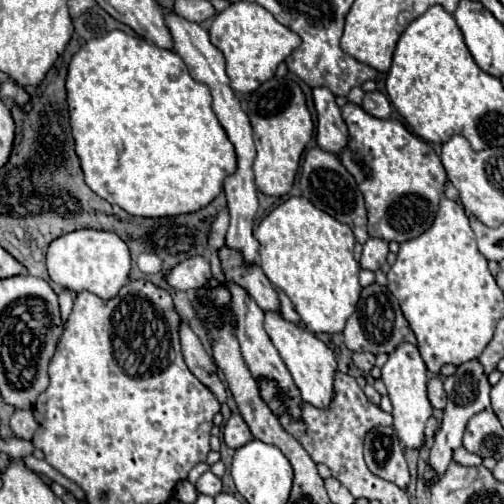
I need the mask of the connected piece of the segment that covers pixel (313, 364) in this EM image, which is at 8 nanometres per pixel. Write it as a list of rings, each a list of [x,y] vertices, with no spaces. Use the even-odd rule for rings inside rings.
[[[265,312],[265,330],[267,330],[271,342],[275,344],[281,360],[285,362],[287,370],[291,372],[297,388],[301,390],[303,400],[317,408],[329,406],[329,402],[333,400],[333,378],[337,372],[335,354],[319,338],[315,338],[309,330],[303,330],[303,328],[283,320],[275,312]]]

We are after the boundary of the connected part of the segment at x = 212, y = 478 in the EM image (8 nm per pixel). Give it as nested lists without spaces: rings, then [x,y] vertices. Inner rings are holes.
[[[205,472],[199,480],[197,480],[197,492],[207,494],[207,496],[217,496],[221,492],[221,478],[217,478],[213,472]]]

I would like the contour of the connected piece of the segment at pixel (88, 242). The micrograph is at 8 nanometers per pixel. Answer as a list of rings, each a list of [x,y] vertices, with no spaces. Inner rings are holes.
[[[75,230],[55,238],[47,250],[49,278],[71,292],[93,292],[103,300],[113,298],[129,278],[131,256],[125,242],[109,230]]]

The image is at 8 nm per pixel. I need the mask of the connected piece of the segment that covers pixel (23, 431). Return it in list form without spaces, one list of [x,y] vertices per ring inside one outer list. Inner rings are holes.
[[[15,410],[15,414],[11,416],[11,430],[15,436],[31,440],[33,432],[37,430],[37,422],[33,418],[33,412],[27,410]]]

